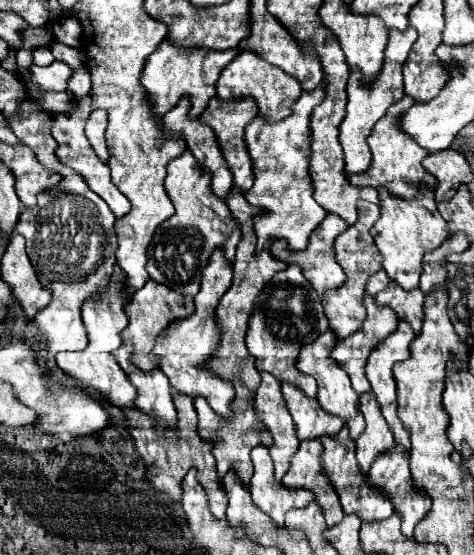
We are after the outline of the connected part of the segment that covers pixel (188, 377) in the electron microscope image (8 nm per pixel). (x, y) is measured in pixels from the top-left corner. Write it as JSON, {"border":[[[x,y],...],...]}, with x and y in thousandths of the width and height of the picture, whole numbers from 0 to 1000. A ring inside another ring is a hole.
{"border":[[[456,447],[443,458],[443,472],[435,476],[435,483],[426,486],[426,505],[422,505],[422,526],[409,533],[414,544],[414,562],[397,573],[371,577],[363,580],[333,609],[329,609],[329,623],[321,631],[321,638],[329,638],[338,645],[338,663],[346,667],[346,674],[354,677],[359,692],[397,710],[397,714],[430,714],[439,721],[439,728],[447,732],[447,739],[456,746],[464,746],[468,753],[485,753],[485,724],[494,717],[494,699],[485,685],[473,685],[456,674],[443,674],[439,667],[430,667],[430,652],[456,634],[460,620],[464,620],[464,595],[456,587],[456,555],[464,548],[464,537],[473,533],[473,526],[485,519],[489,508],[489,476],[481,472],[481,465],[473,461],[473,450]]]}

